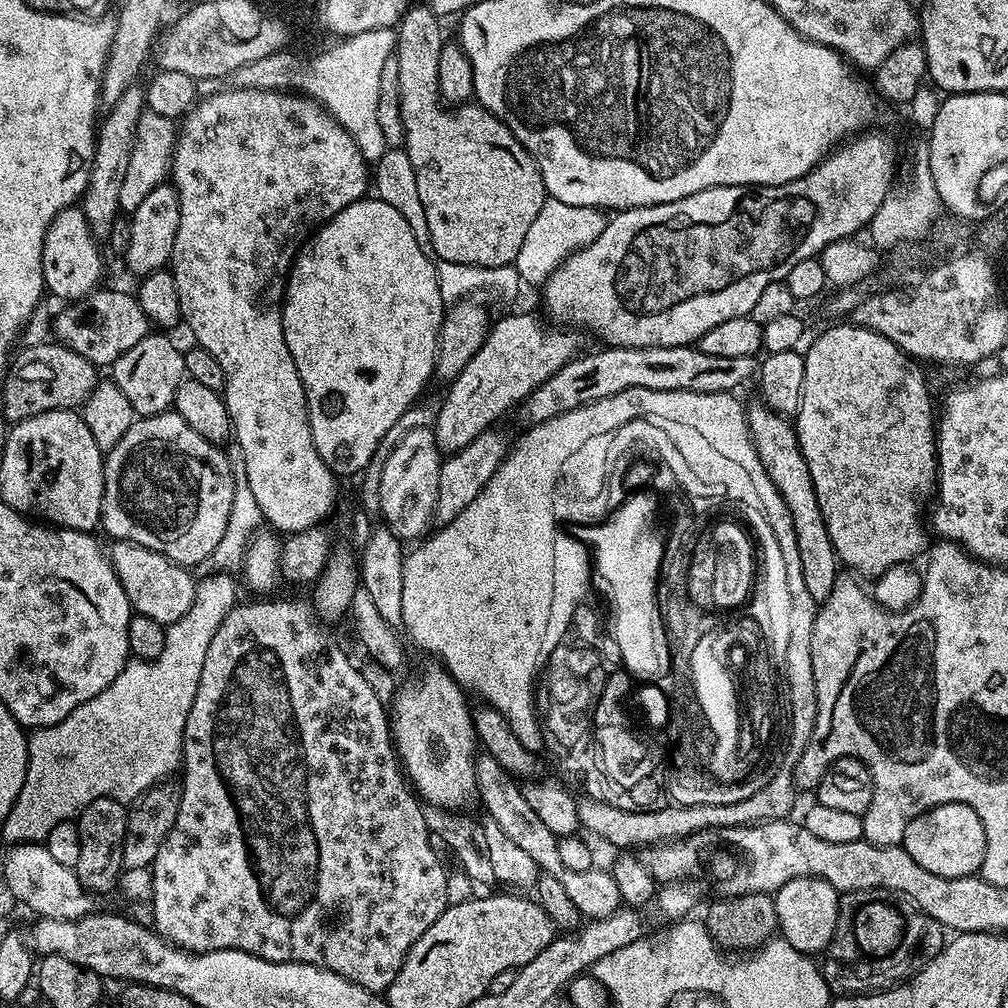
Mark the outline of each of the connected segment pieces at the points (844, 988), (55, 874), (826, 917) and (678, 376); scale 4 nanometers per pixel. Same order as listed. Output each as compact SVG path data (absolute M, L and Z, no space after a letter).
M895 894L896 909L904 917L904 937L898 946L888 956L875 958L861 958L853 964L841 964L840 961L829 959L828 965L823 965L824 980L828 983L829 993L833 997L862 996L881 990L887 990L905 980L909 980L916 973L921 972L932 961L946 943L946 929L937 920L921 912L920 907L906 894Z
M13 844L7 851L2 879L10 886L17 905L24 907L25 904L30 911L37 912L37 917L55 920L77 920L97 911L93 893L87 892L78 882L76 869L62 866L44 844Z
M803 876L786 882L776 893L776 923L779 935L794 950L809 954L823 953L829 942L834 938L834 926L838 922L838 914L842 903L841 893L837 892L830 882L820 879L819 876Z
M650 346L649 348L601 347L601 352L589 356L577 355L558 374L554 374L535 388L518 406L524 426L541 424L543 420L566 414L575 408L592 404L602 398L610 398L622 390L645 388L646 390L686 390L687 392L735 393L748 379L758 372L756 356L718 357L689 346Z

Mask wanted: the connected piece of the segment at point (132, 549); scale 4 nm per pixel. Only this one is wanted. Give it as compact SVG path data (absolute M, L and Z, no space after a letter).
M125 540L115 541L111 546L107 549L108 559L122 582L122 590L126 590L126 598L130 598L133 613L154 618L154 622L165 626L180 623L194 602L197 577L185 565L176 564L154 550L146 550L146 546Z

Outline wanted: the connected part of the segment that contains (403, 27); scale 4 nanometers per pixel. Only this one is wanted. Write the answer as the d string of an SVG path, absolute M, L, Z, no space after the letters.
M427 3L409 7L400 17L396 28L394 67L397 70L397 90L400 96L401 125L404 127L402 145L414 166L418 178L418 198L426 210L431 251L440 260L466 263L478 267L506 267L518 258L526 230L538 218L546 199L542 174L531 154L521 146L518 138L494 114L475 102L442 106L436 90L438 58L446 37L440 33L441 17L428 9Z

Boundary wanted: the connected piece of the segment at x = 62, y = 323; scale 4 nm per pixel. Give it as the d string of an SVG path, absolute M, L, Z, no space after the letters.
M100 288L84 299L61 308L64 309L56 316L55 339L100 368L111 366L150 332L145 312L133 293L130 295L120 290Z

